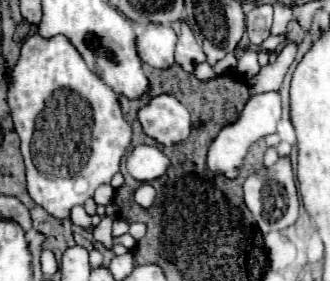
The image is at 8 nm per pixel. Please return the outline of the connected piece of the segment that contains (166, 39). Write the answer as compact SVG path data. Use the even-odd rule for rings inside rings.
M148 23L136 37L136 51L144 63L156 69L168 69L174 63L176 41L178 37L170 25Z

